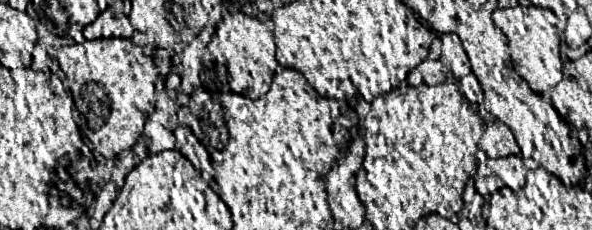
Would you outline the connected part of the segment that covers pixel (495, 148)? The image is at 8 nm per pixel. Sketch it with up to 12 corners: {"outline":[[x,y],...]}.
{"outline":[[502,123],[484,129],[478,147],[488,157],[520,155]]}

